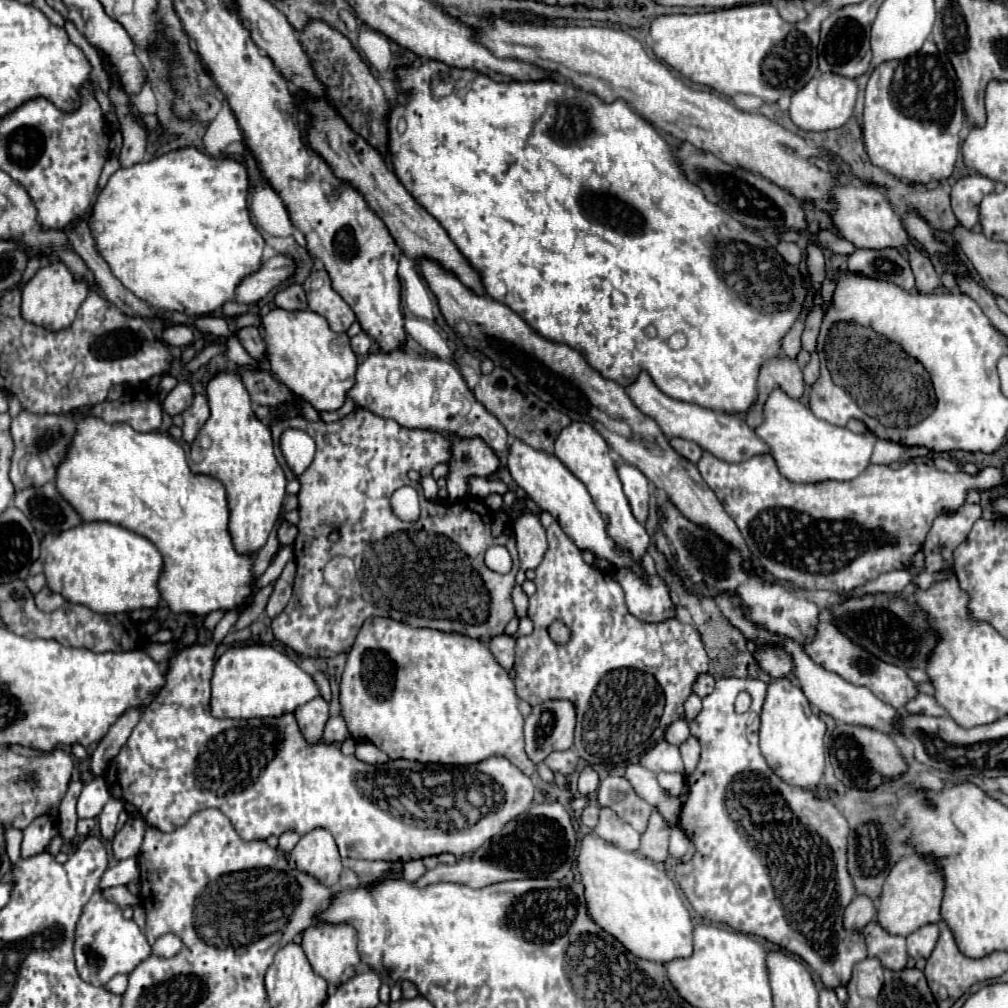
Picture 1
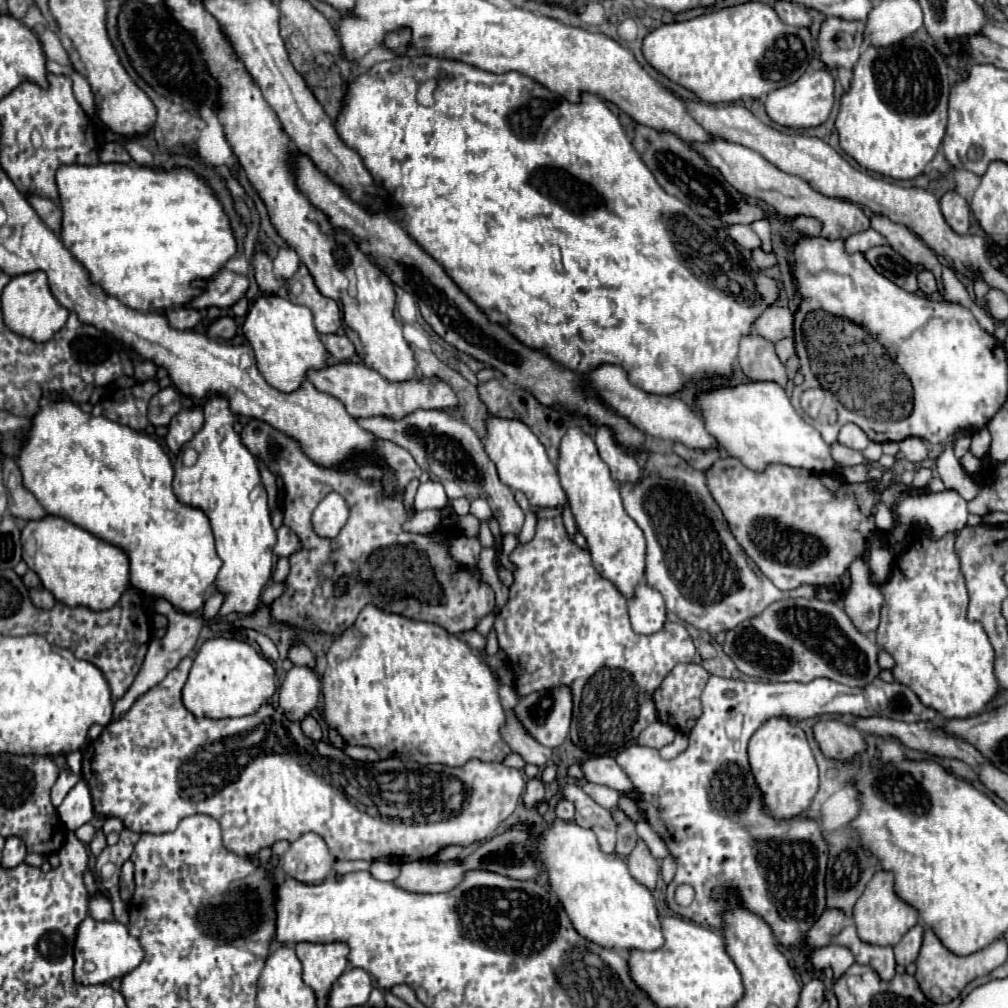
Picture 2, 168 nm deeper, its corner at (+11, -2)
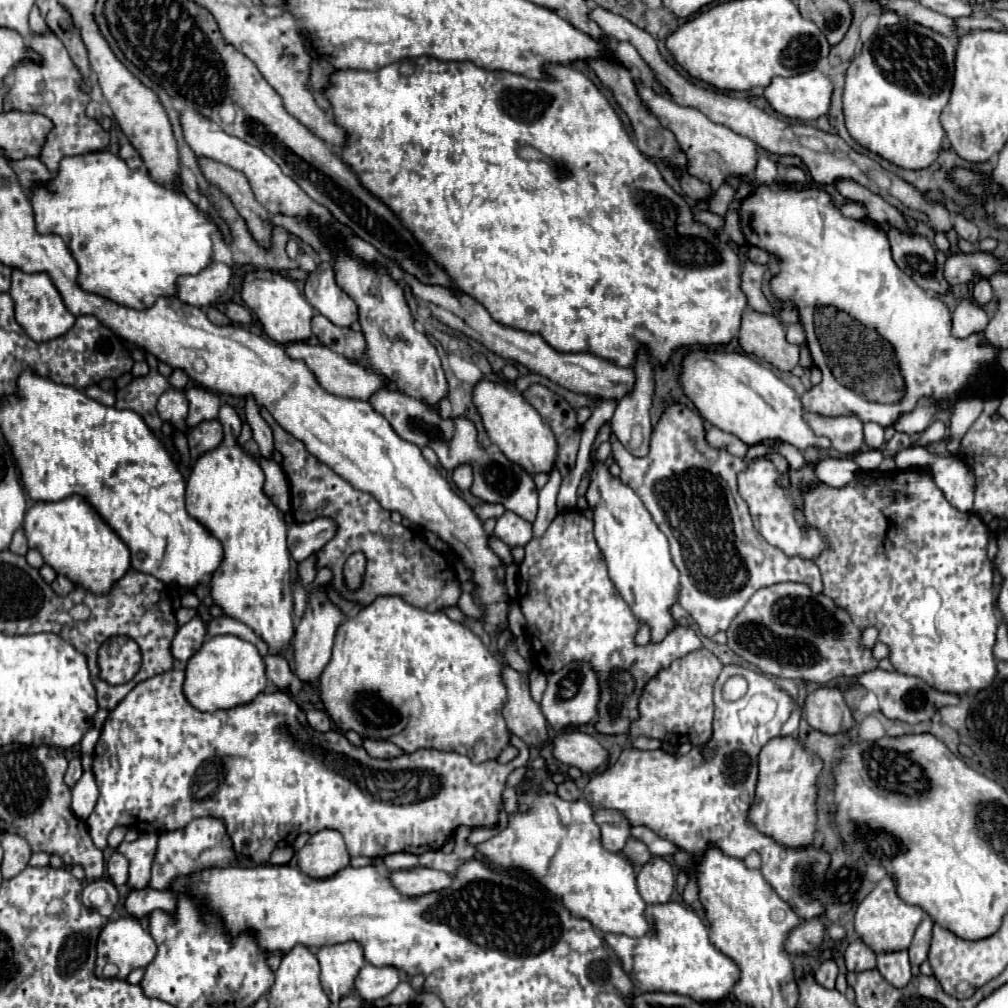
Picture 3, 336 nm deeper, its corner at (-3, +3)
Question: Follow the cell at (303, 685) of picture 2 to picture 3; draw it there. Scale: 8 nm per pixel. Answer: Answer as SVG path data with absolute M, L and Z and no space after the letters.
M319 589L315 593L309 595L309 607L307 613L303 615L299 627L295 629L295 637L293 637L293 647L295 647L295 675L303 681L303 683L317 683L323 669L327 667L329 659L331 659L331 649L333 649L333 639L335 639L335 631L341 625L343 615L341 611L327 599L325 591Z

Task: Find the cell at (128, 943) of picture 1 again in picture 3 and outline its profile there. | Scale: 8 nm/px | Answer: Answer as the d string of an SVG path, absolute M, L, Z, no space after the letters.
M119 917L115 921L107 921L105 927L101 929L99 933L99 939L97 939L97 963L95 963L95 975L97 977L103 977L103 967L105 963L115 963L119 967L119 973L117 973L117 979L127 979L127 975L133 971L133 969L139 969L139 967L147 967L153 957L157 953L157 945L153 941L153 937L149 935L149 931L143 929L143 925L139 923L139 919L135 917Z

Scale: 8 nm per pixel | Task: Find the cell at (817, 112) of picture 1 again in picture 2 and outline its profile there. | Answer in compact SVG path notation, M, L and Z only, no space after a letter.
M815 70L805 72L797 82L777 88L767 94L765 100L765 112L767 116L781 126L787 128L813 128L827 120L831 108L833 108L833 76L827 70Z

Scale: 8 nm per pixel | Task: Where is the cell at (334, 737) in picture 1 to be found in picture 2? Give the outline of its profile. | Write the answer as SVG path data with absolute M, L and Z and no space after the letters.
M313 716L303 718L303 722L301 722L301 730L303 730L303 734L305 734L307 738L311 738L311 740L321 740L321 736L323 736L321 726L319 726L319 722L317 722Z

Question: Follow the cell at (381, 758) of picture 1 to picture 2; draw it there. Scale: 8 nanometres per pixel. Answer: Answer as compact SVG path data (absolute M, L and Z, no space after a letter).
M345 746L343 750L353 760L359 760L359 762L377 762L379 760L379 756L377 756L377 752L373 748L365 748L365 746Z

